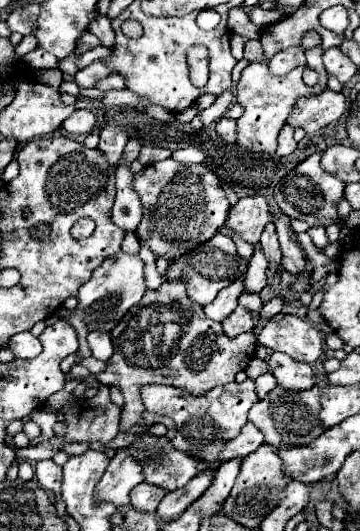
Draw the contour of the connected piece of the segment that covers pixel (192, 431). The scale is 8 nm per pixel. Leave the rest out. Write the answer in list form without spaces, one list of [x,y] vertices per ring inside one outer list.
[[[249,378],[241,384],[229,382],[225,386],[213,388],[211,392],[207,392],[203,396],[191,396],[189,392],[185,392],[181,388],[159,386],[159,384],[149,384],[147,388],[143,388],[145,408],[149,412],[169,416],[175,422],[177,434],[171,440],[171,444],[177,450],[203,460],[207,464],[209,474],[215,474],[221,468],[223,460],[219,458],[219,454],[229,440],[239,436],[241,426],[247,422],[247,412],[249,412],[251,404],[255,404],[255,400],[257,400],[255,382]]]

